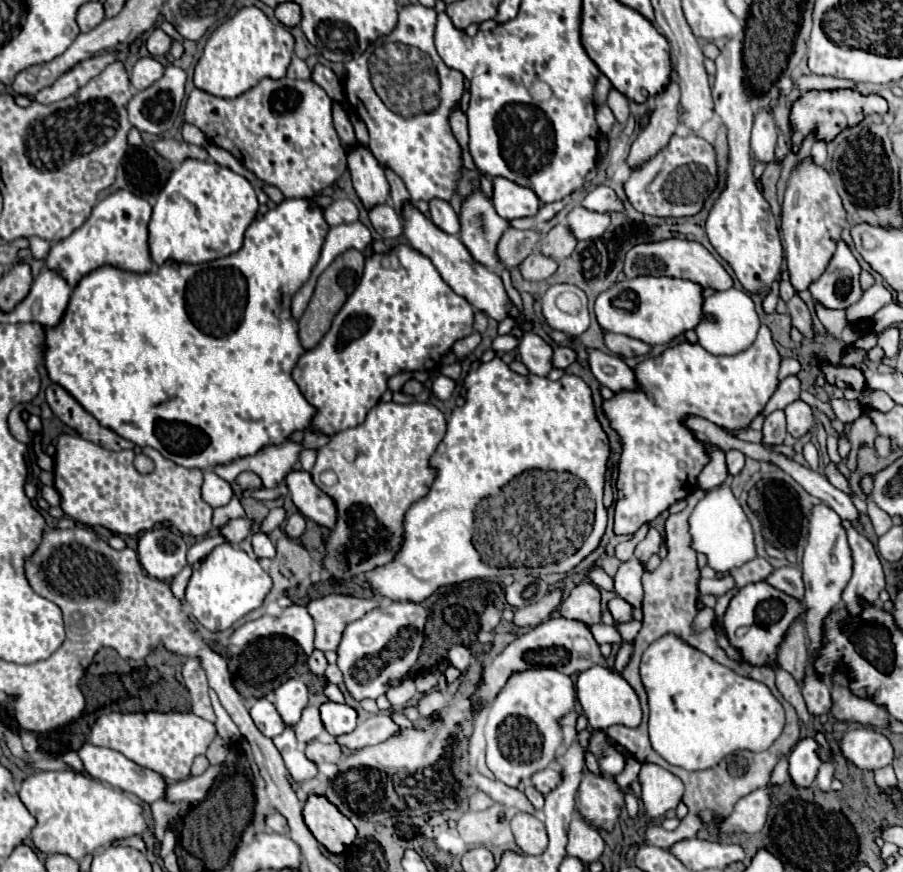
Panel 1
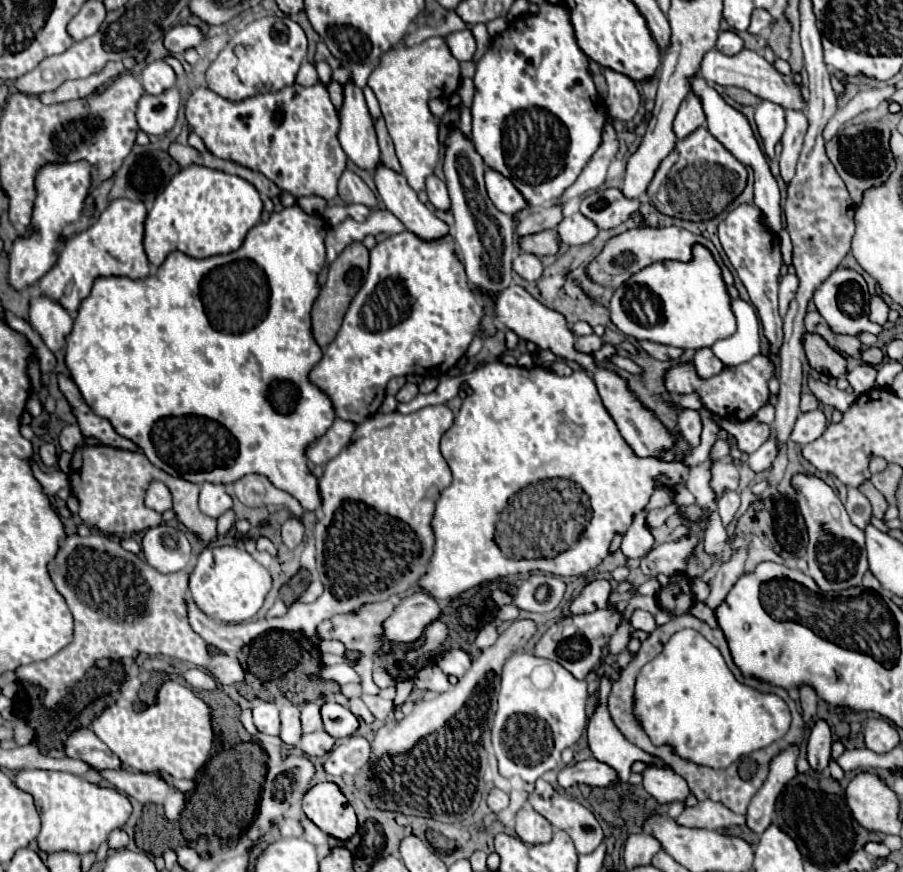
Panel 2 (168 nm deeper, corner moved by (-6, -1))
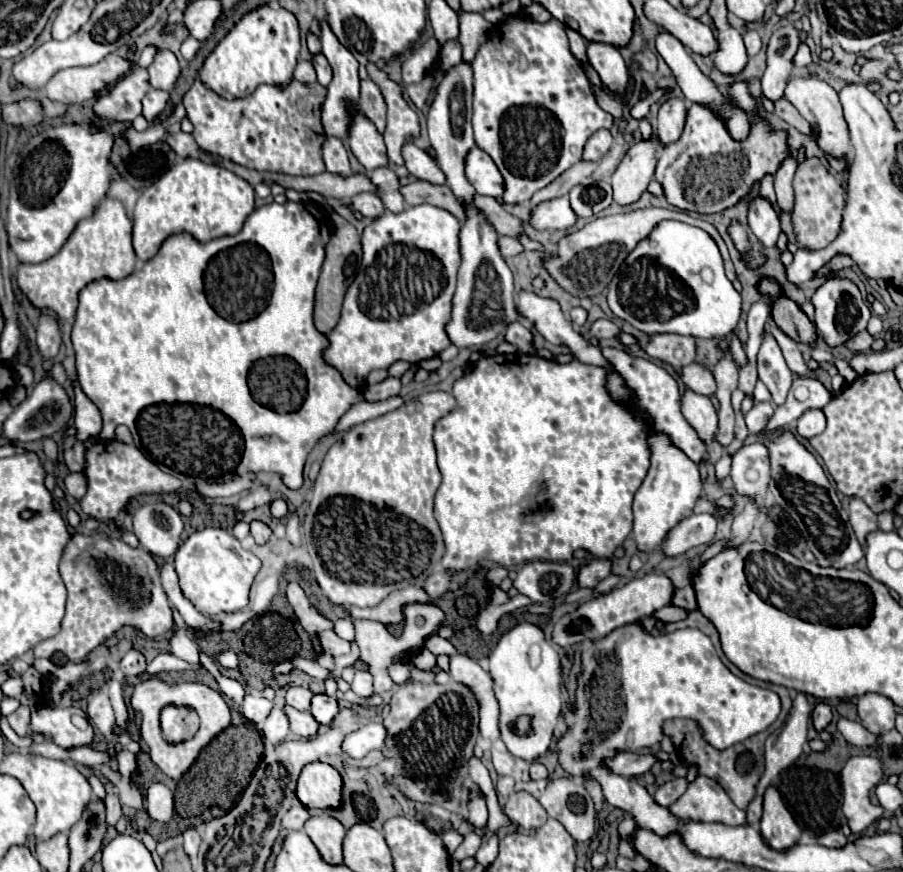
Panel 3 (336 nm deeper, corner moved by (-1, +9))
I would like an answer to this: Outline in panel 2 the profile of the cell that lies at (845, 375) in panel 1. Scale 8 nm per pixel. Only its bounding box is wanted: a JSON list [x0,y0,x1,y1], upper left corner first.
[804,333,846,377]

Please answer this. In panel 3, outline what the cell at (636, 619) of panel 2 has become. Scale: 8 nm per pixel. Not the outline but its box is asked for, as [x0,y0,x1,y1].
[655,605,687,623]

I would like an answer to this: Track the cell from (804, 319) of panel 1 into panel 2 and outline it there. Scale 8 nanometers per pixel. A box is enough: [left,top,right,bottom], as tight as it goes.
[814,323,862,359]

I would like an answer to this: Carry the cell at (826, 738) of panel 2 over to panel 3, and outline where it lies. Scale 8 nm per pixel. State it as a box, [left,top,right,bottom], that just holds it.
[813,701,831,731]

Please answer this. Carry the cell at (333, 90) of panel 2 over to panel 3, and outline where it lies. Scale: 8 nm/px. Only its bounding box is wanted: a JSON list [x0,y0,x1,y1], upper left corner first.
[313,53,331,87]

